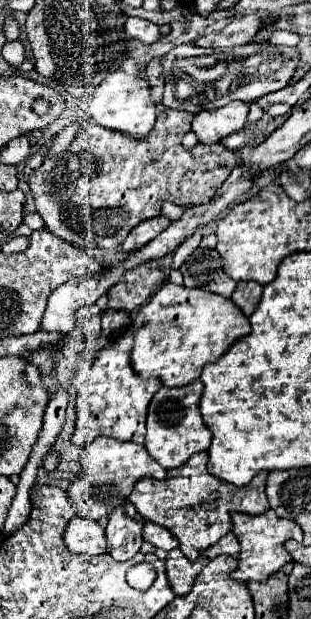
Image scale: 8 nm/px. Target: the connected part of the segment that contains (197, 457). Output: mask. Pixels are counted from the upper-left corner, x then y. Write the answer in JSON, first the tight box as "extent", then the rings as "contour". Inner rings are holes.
{"extent":[127,452,269,560],"contour":[[[197,452],[183,466],[167,470],[165,480],[137,480],[127,500],[137,508],[137,514],[141,518],[151,520],[153,524],[159,524],[175,534],[181,552],[189,560],[195,560],[203,554],[205,548],[213,546],[219,538],[231,532],[229,512],[261,514],[269,510],[269,502],[265,496],[265,478],[267,472],[259,472],[247,486],[231,486],[219,478],[211,478],[211,474],[207,472],[207,452]]]}

